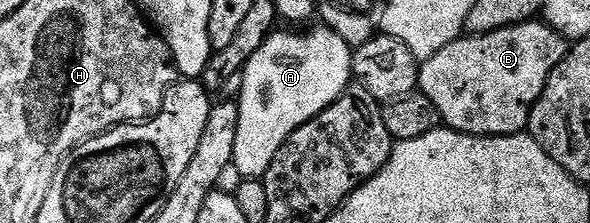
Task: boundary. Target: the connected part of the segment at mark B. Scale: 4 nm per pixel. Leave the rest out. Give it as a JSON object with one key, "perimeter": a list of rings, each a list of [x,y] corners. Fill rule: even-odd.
{"perimeter":[[[539,18],[527,20],[517,26],[493,30],[489,34],[481,34],[480,36],[464,34],[459,39],[449,42],[449,46],[437,50],[437,54],[433,54],[433,58],[420,63],[418,91],[423,92],[425,98],[429,98],[429,102],[433,102],[433,106],[437,106],[440,121],[446,127],[452,128],[454,132],[463,132],[466,136],[517,136],[526,129],[533,106],[537,102],[537,98],[541,98],[541,90],[545,90],[545,82],[549,78],[549,74],[565,58],[568,47],[569,41],[567,37],[562,36],[556,28],[552,28],[550,24]]]}

